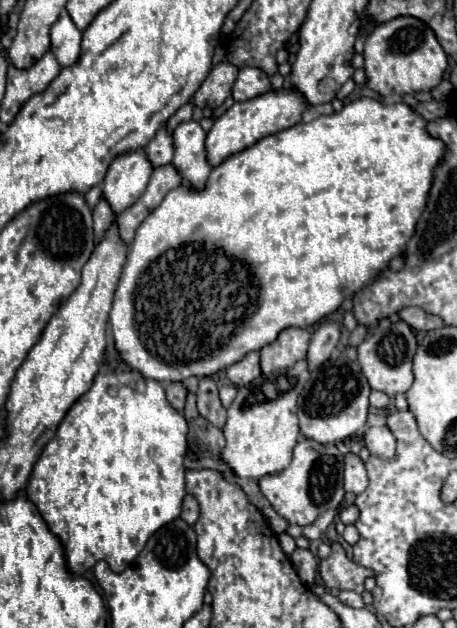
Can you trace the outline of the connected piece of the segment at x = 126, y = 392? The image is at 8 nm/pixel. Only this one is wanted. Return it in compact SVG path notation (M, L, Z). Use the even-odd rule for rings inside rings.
M98 372L92 388L68 410L56 436L42 450L26 486L28 498L38 506L50 532L64 544L72 574L86 574L98 560L106 560L112 572L122 572L160 526L180 516L186 496L186 434L188 422L166 400L160 382L144 378L140 372Z

